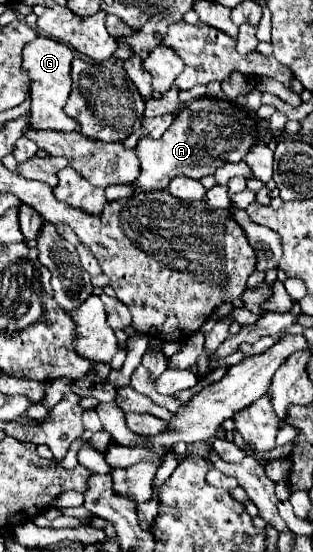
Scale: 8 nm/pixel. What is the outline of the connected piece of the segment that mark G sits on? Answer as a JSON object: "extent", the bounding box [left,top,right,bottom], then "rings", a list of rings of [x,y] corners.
{"extent":[24,37,80,131],"rings":[[[38,37],[30,45],[24,47],[24,69],[28,71],[32,79],[30,97],[32,97],[32,109],[30,109],[30,127],[32,129],[52,129],[52,131],[76,131],[80,125],[76,119],[68,117],[64,113],[66,99],[70,95],[72,79],[70,79],[70,63],[72,63],[72,51],[50,37]]]}

